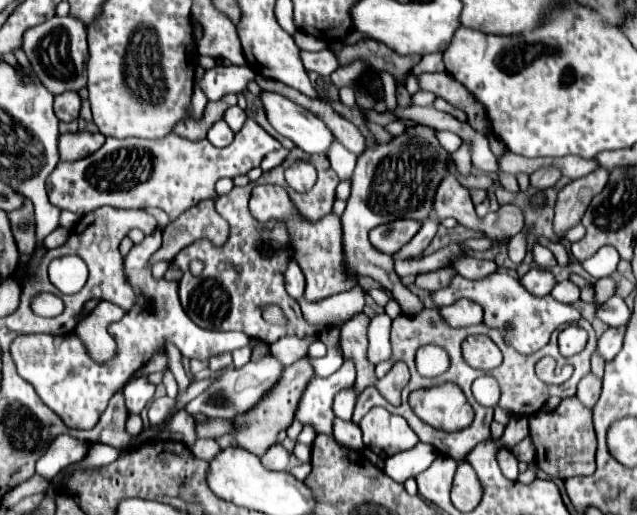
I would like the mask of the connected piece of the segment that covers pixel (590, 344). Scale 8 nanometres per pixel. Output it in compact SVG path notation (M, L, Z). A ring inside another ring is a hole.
M581 319L581 321L575 323L575 325L583 327L583 329L589 333L589 341L587 341L587 347L581 351L581 355L575 355L575 357L571 357L571 359L563 359L563 357L559 355L559 349L557 349L557 335L559 335L559 331L565 329L565 327L559 327L559 329L551 335L551 341L549 341L543 349L539 349L535 355L515 355L515 351L511 351L511 347L507 347L507 345L503 343L503 339L499 339L499 335L495 335L495 331L489 331L489 333L491 333L491 341L493 341L493 343L501 349L501 353L503 353L503 363L501 363L501 367L489 371L489 375L493 375L493 377L499 381L499 387L501 387L501 391L503 391L503 393L501 393L501 401L499 401L499 407L503 407L503 409L507 409L507 411L511 411L511 413L515 413L515 415L531 415L531 413L537 413L537 411L545 405L545 401L547 401L551 395L557 395L557 397L561 397L561 399L575 395L579 379L589 373L589 357L591 357L591 353L593 353L595 347L597 347L597 335L595 335L591 323L589 323L587 319ZM545 355L553 355L557 361L569 361L569 365L575 367L573 377L571 377L567 383L559 385L559 387L547 385L547 383L539 381L539 377L535 375L535 363L537 363L541 357L545 357Z

